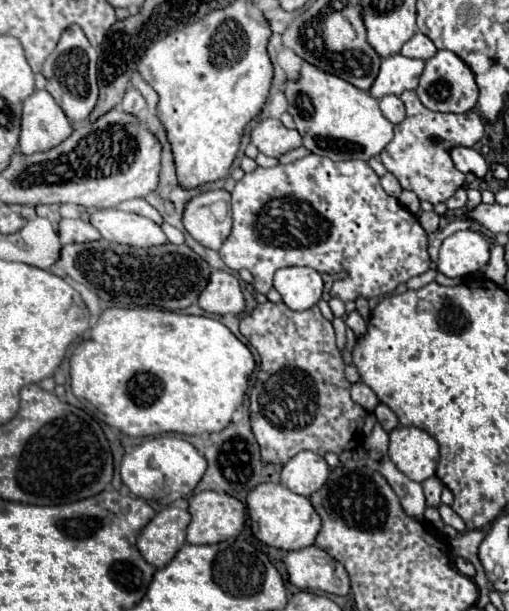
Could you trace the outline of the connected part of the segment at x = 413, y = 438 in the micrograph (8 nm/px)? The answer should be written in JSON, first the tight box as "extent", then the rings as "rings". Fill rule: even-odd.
{"extent":[389,426,439,482],"rings":[[[397,426],[389,432],[389,458],[409,480],[423,482],[435,476],[439,446],[425,430]]]}

